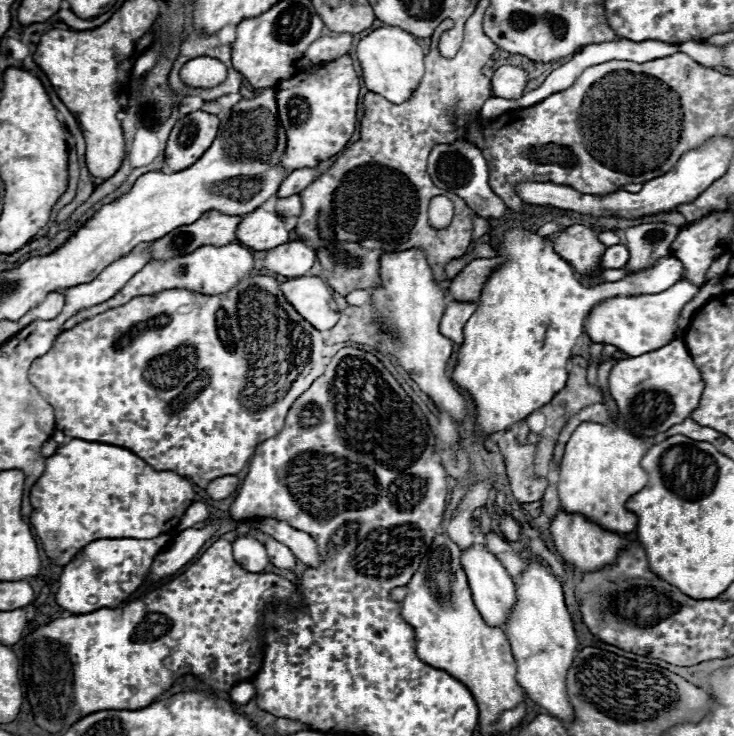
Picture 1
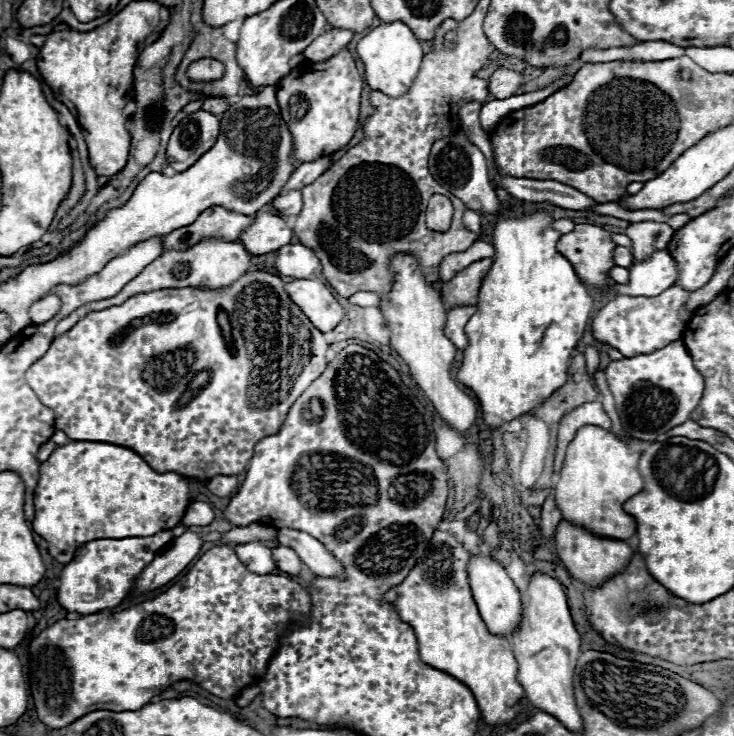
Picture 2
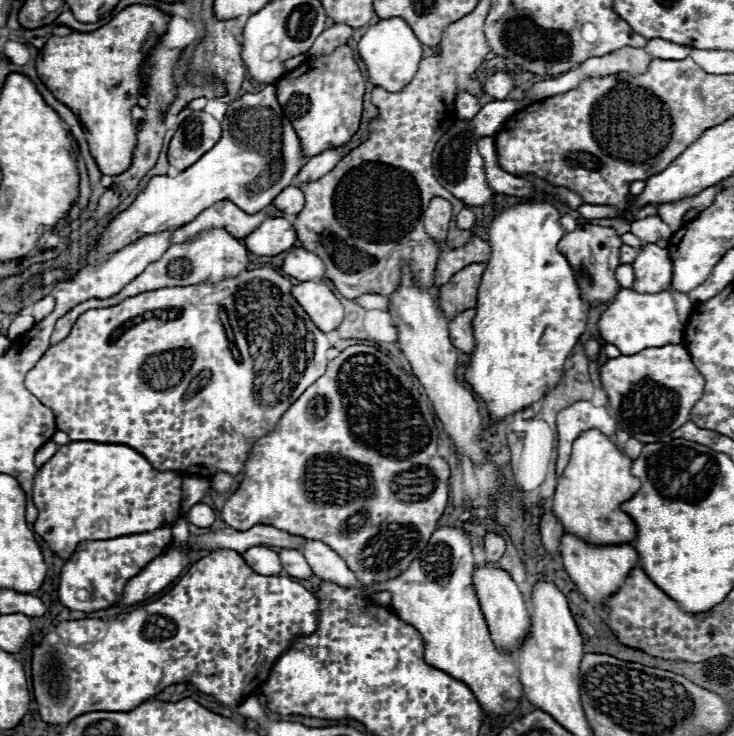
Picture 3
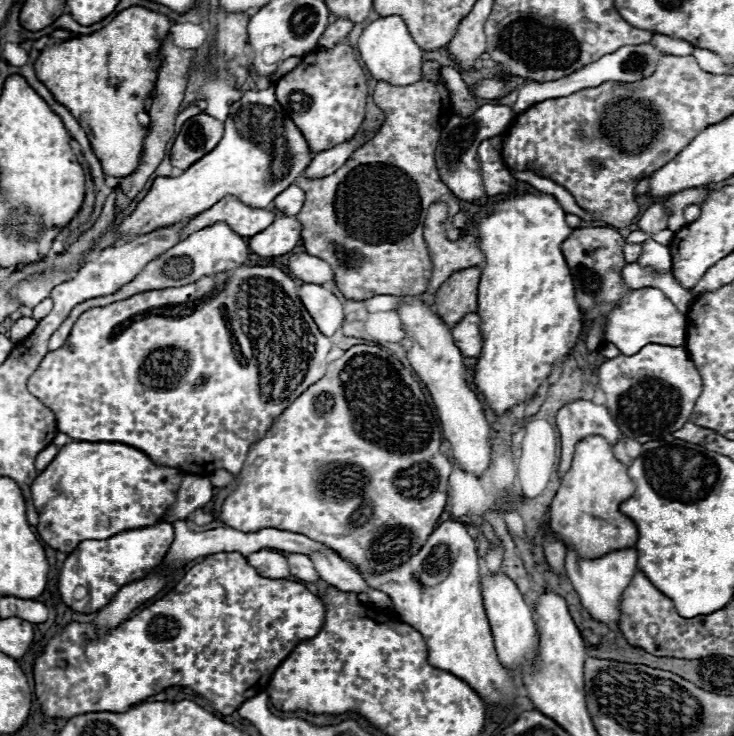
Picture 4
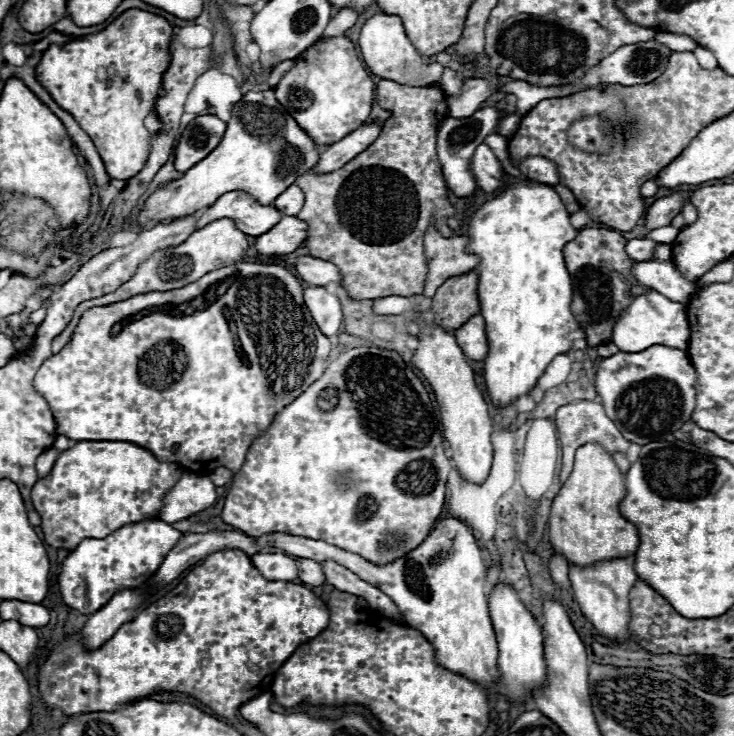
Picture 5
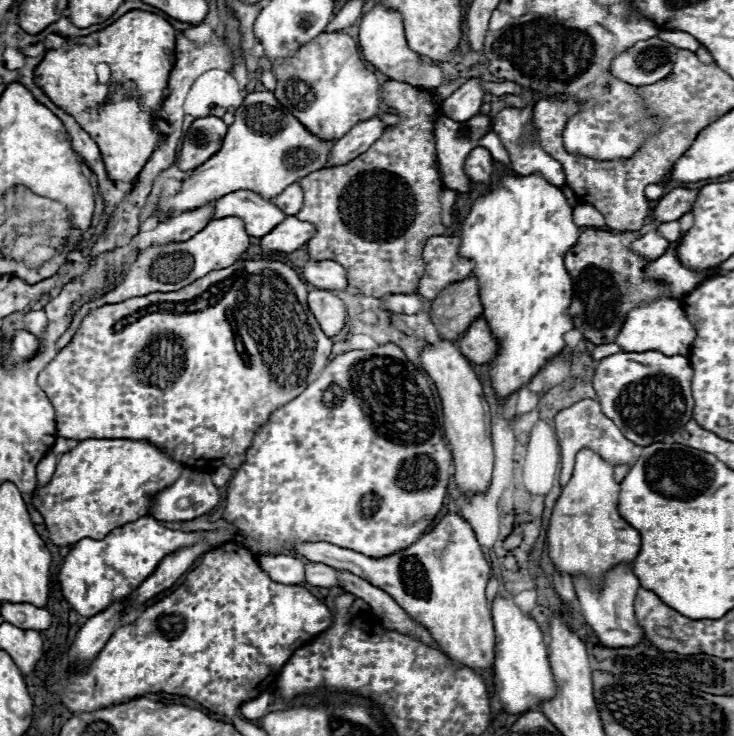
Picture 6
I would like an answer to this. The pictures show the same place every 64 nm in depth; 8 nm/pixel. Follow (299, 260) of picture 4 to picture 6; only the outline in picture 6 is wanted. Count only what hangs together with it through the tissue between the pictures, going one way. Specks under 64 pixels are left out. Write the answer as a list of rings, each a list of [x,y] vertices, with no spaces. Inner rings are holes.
[[[308,260],[302,268],[302,276],[308,284],[324,290],[346,290],[346,270],[332,260]]]

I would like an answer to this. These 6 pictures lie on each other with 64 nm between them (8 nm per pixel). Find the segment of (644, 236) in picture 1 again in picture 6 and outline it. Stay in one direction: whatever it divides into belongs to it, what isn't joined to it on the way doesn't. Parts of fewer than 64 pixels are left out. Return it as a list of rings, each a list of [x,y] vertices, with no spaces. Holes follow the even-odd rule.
[[[674,188],[670,194],[662,196],[656,204],[656,208],[652,210],[652,216],[656,222],[664,224],[664,222],[672,222],[678,220],[680,216],[684,216],[686,212],[692,210],[694,198],[696,198],[698,190],[686,190],[686,188]]]

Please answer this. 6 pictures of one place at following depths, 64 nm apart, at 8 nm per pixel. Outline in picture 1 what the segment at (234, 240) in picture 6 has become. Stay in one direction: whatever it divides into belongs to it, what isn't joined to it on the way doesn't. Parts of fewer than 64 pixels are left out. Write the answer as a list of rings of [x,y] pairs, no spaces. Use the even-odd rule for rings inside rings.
[[[232,242],[232,244],[226,244],[226,246],[200,246],[196,248],[194,252],[190,254],[184,254],[184,256],[176,256],[172,258],[170,262],[152,262],[152,264],[146,264],[138,274],[134,274],[126,286],[116,294],[112,296],[110,300],[98,304],[98,306],[92,306],[88,310],[82,310],[78,314],[74,314],[70,320],[64,322],[62,330],[68,330],[68,328],[74,328],[76,324],[100,314],[100,312],[106,312],[108,308],[116,308],[120,304],[126,304],[128,300],[132,300],[132,296],[148,296],[148,292],[162,292],[164,288],[192,288],[194,292],[200,292],[204,296],[216,296],[216,294],[224,294],[228,290],[232,290],[240,280],[248,278],[250,272],[254,268],[254,256],[248,248]]]

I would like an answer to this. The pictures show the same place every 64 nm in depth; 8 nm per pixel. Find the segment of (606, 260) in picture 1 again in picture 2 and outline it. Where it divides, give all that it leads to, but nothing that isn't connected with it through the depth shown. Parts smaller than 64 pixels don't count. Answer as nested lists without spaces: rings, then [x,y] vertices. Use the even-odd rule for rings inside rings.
[[[616,246],[614,252],[612,252],[612,260],[614,260],[614,266],[622,266],[622,268],[630,268],[632,266],[632,252],[630,248],[624,248],[624,246]]]

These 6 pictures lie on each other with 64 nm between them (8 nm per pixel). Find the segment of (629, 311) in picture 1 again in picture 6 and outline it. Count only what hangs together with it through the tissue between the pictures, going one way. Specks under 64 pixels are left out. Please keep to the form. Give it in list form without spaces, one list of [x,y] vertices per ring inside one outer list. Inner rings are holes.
[[[660,296],[650,304],[638,304],[636,308],[632,308],[632,312],[628,312],[618,336],[616,336],[616,344],[624,350],[624,352],[648,352],[648,350],[660,350],[668,356],[672,354],[682,354],[688,356],[692,342],[694,342],[696,330],[692,328],[692,324],[688,322],[688,318],[684,316],[684,308],[682,302]]]

